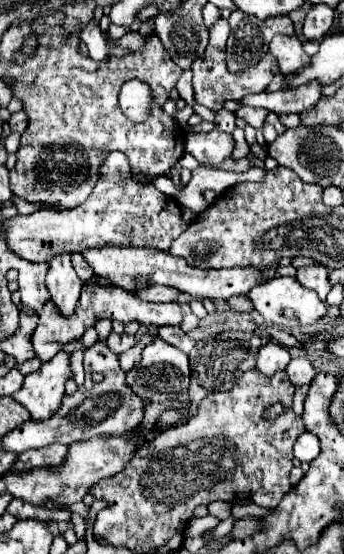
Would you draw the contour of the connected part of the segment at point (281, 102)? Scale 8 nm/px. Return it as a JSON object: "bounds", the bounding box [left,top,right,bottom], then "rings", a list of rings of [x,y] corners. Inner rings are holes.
{"bounds":[240,83,322,113],"rings":[[[316,83],[300,87],[296,91],[274,91],[274,93],[258,93],[258,95],[248,95],[240,101],[240,105],[248,107],[264,107],[274,113],[304,113],[310,111],[316,101],[320,99],[322,87]]]}

